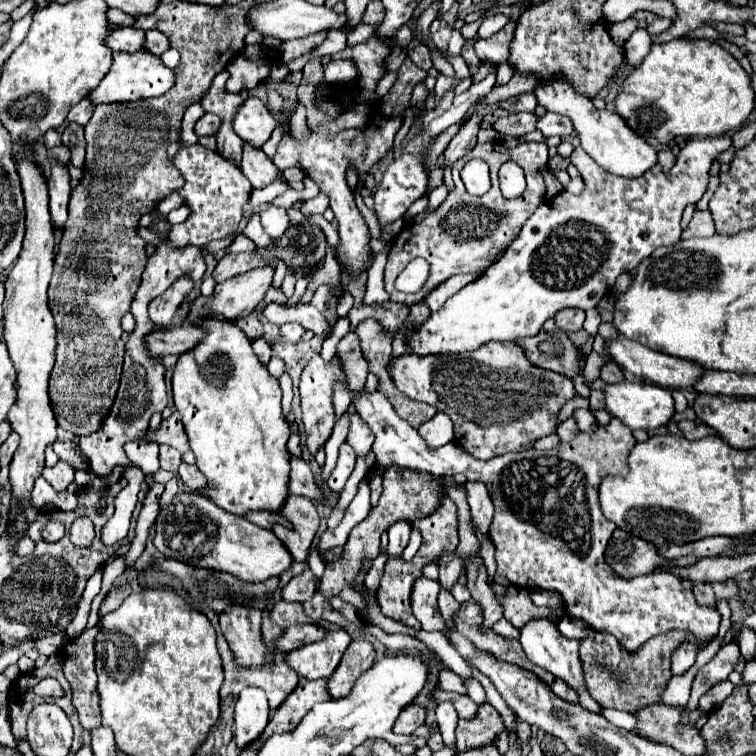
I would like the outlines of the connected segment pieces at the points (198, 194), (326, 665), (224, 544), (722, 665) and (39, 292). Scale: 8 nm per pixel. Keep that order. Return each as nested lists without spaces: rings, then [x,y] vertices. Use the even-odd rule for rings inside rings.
[[[201,144],[179,148],[171,162],[179,168],[179,172],[185,178],[185,186],[179,190],[179,194],[185,196],[187,208],[191,208],[191,216],[183,224],[171,226],[169,230],[171,246],[173,248],[183,248],[191,244],[205,246],[211,240],[231,236],[241,220],[243,204],[251,194],[251,184],[241,174],[241,170],[233,162],[225,160],[219,152],[207,150]]]
[[[331,630],[327,638],[321,638],[319,642],[287,652],[285,662],[299,676],[305,676],[309,680],[329,678],[329,674],[337,668],[349,644],[351,644],[351,636],[345,630]]]
[[[193,492],[175,494],[159,512],[153,544],[165,558],[217,572],[229,572],[245,582],[265,582],[271,576],[281,576],[293,564],[291,554],[271,530],[233,516],[215,506],[207,496]]]
[[[729,642],[715,654],[715,658],[709,664],[699,668],[699,672],[691,684],[691,698],[689,698],[689,704],[686,704],[685,712],[695,710],[699,706],[699,698],[707,690],[711,690],[711,686],[727,680],[737,658],[739,658],[739,646],[735,642]]]
[[[31,152],[17,156],[17,170],[25,194],[27,210],[27,232],[23,240],[23,250],[17,262],[13,264],[7,282],[5,282],[5,342],[9,356],[17,368],[17,402],[7,414],[7,422],[13,432],[21,436],[21,444],[9,464],[9,482],[11,482],[11,508],[29,508],[29,492],[35,478],[41,476],[45,468],[45,446],[57,440],[57,422],[51,410],[47,386],[49,374],[55,364],[55,322],[47,306],[47,286],[53,272],[53,226],[49,218],[49,194],[47,182],[41,170],[31,162]]]

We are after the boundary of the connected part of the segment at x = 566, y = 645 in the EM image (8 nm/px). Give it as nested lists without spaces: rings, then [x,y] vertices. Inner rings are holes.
[[[539,618],[539,620],[529,620],[523,628],[521,628],[521,638],[519,638],[527,658],[549,670],[555,678],[561,678],[569,688],[573,688],[577,694],[579,694],[579,704],[585,708],[585,710],[591,710],[595,714],[601,714],[601,706],[589,696],[587,692],[587,686],[585,686],[585,678],[583,678],[583,668],[581,668],[581,660],[579,660],[579,640],[569,640],[565,636],[559,634],[557,626],[551,624],[549,620],[545,618]]]

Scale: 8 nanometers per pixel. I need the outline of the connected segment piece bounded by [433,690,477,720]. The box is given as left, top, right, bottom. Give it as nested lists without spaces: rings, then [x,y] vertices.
[[[435,690],[433,698],[435,698],[437,702],[450,700],[453,704],[455,704],[455,709],[459,718],[471,720],[471,718],[475,718],[475,714],[477,714],[477,704],[475,704],[475,702],[473,702],[468,695],[460,695],[455,692]]]

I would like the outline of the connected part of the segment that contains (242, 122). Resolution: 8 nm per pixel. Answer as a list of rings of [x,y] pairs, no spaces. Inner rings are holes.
[[[247,98],[233,122],[233,130],[239,134],[239,138],[253,148],[261,148],[271,138],[275,126],[277,120],[259,98]]]

